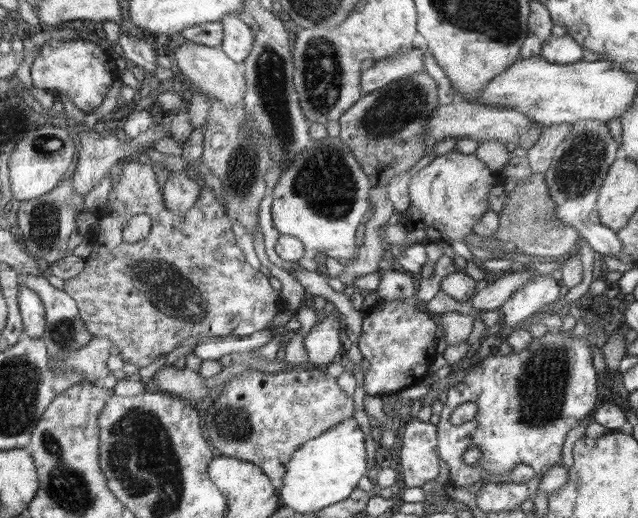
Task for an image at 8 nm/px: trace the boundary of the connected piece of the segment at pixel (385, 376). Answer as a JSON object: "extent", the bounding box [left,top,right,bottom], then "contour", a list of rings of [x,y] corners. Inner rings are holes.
{"extent":[358,299,437,397],"contour":[[[379,299],[363,315],[358,347],[369,361],[363,380],[363,389],[370,396],[385,397],[403,390],[407,386],[423,382],[429,366],[435,361],[437,350],[437,322],[431,314],[417,310],[407,299],[383,301]]]}

